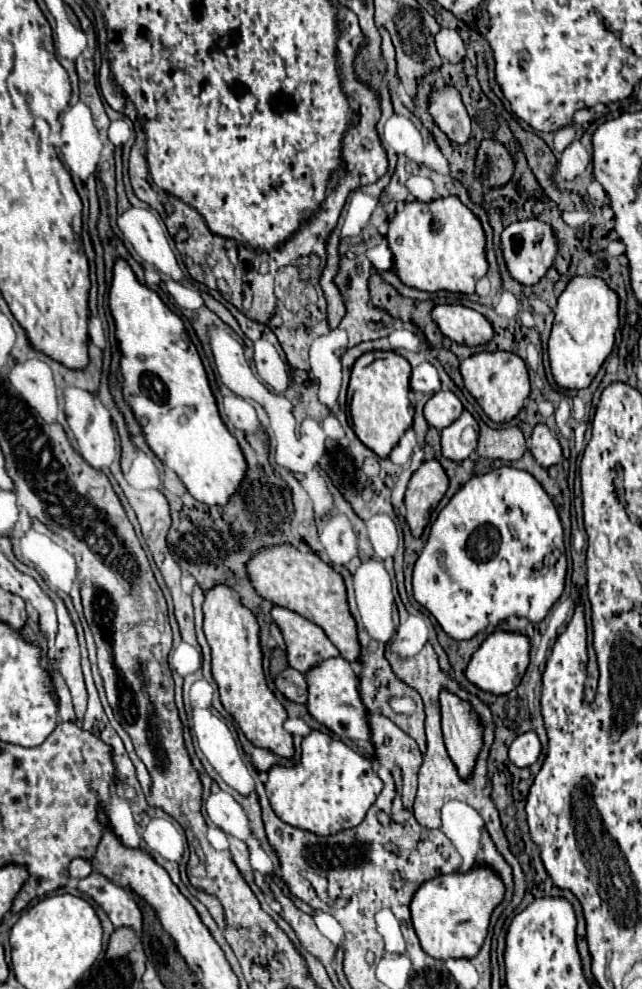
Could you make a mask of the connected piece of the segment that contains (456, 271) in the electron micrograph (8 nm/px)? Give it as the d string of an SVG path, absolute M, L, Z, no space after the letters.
M458 197L434 199L430 203L404 203L404 207L388 221L386 241L394 257L392 271L404 285L420 291L434 293L446 289L470 295L474 293L478 279L488 271L482 225Z

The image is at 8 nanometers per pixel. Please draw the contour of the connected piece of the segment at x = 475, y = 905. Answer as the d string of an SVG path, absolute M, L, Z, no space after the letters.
M472 867L470 873L440 875L420 885L410 903L412 927L418 935L420 947L434 959L472 959L480 951L494 907L504 897L500 877L486 867Z

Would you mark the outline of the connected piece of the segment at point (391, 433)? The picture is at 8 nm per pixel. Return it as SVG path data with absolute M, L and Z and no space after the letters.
M392 351L364 353L352 367L348 385L348 405L352 415L352 429L356 437L374 451L380 459L396 447L398 439L412 425L414 409L408 401L410 393L410 363Z

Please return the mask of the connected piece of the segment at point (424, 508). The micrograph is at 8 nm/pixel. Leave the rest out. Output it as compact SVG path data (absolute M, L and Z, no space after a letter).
M436 459L424 461L420 469L410 477L404 495L404 505L406 505L406 523L412 531L412 537L422 535L424 527L430 521L430 513L436 509L446 489L448 477Z

